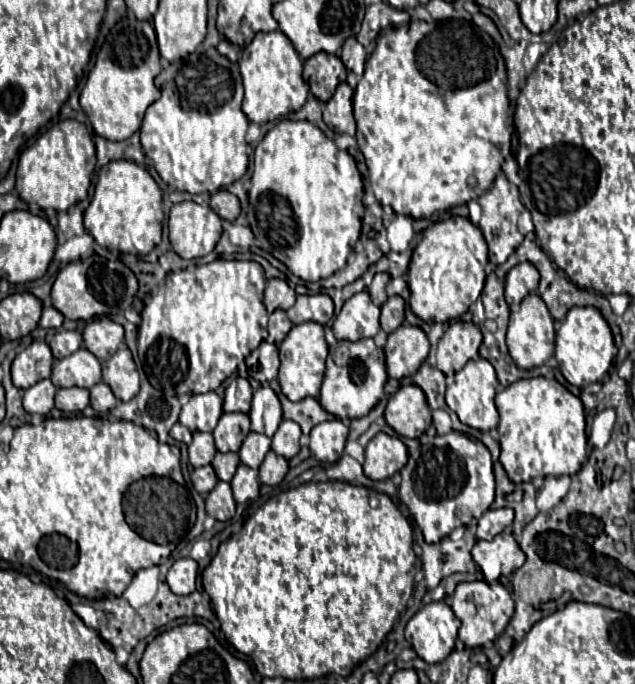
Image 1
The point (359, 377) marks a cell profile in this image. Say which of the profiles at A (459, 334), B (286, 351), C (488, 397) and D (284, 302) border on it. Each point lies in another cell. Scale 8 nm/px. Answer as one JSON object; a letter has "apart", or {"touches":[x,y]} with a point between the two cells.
{"A":"apart","B":{"touches":[324,371]},"C":"apart","D":"apart"}

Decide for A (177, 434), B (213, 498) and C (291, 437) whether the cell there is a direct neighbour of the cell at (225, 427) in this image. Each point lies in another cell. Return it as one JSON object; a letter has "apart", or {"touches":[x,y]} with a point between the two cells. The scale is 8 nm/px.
{"A":"apart","B":"apart","C":"apart"}

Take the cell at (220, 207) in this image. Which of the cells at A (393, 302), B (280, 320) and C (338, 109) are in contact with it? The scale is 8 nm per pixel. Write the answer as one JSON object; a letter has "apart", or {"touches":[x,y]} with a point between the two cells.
{"A":"apart","B":"apart","C":"apart"}

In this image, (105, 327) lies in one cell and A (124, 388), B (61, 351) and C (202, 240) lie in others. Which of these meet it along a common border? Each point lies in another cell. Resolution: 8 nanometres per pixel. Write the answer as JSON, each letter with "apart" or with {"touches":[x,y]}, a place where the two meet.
{"A":{"touches":[113,353]},"B":{"touches":[81,337]},"C":"apart"}

